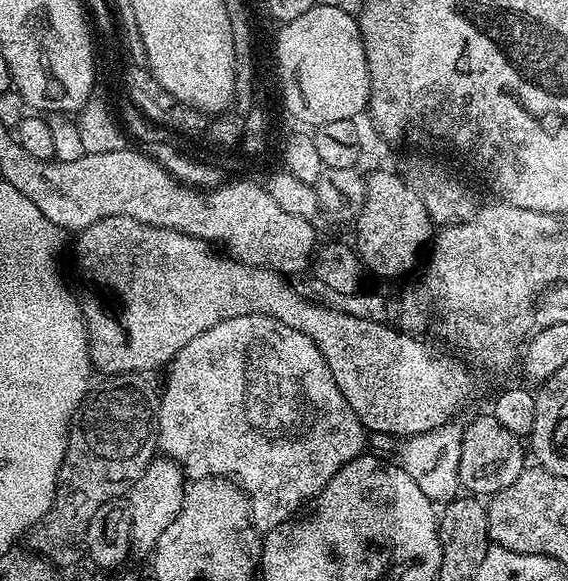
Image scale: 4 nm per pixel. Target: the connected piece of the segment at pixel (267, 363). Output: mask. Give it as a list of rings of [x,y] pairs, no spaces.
[[[248,314],[247,316],[235,316],[231,320],[223,320],[219,324],[215,324],[215,328],[195,336],[195,340],[187,343],[174,356],[173,361],[168,363],[168,370],[169,375],[165,378],[165,391],[162,389],[159,394],[161,407],[159,408],[157,436],[160,453],[164,457],[178,462],[190,479],[229,478],[232,482],[237,483],[249,500],[249,516],[253,519],[253,527],[258,532],[276,530],[284,522],[290,521],[302,507],[312,503],[322,488],[331,480],[331,476],[335,476],[335,472],[339,472],[339,468],[343,468],[343,464],[355,460],[366,449],[365,425],[359,420],[359,416],[355,416],[351,404],[347,404],[347,400],[343,400],[343,392],[339,392],[339,384],[335,384],[335,376],[331,376],[331,368],[327,364],[323,352],[314,344],[311,336],[307,336],[271,316]]]

